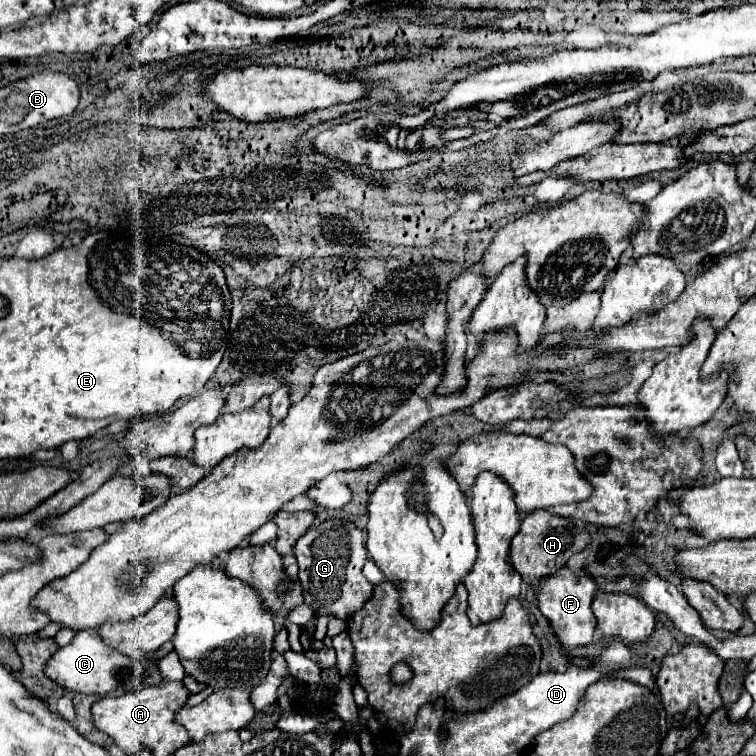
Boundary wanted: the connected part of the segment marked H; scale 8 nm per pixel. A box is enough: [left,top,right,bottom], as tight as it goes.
[509,509,589,581]

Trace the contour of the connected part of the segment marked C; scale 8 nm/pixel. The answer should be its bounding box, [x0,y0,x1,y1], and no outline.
[43,631,157,695]

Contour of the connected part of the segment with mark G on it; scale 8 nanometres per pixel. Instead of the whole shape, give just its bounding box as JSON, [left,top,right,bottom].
[295,523,373,619]

